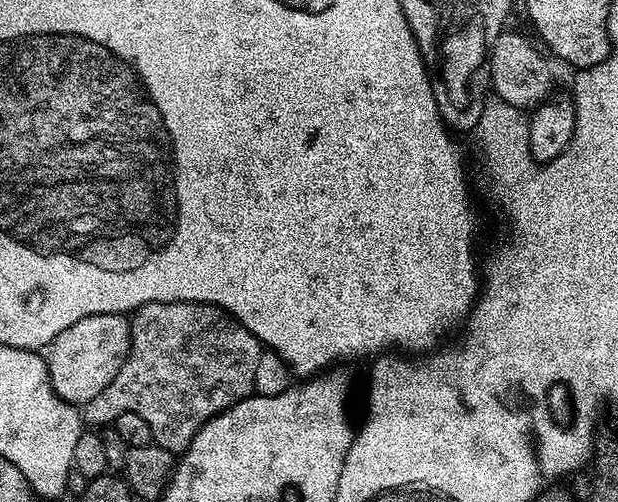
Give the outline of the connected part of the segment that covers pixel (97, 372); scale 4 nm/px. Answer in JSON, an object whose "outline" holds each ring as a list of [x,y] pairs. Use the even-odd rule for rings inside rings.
{"outline":[[[101,314],[88,316],[72,324],[72,328],[64,328],[64,332],[50,342],[45,360],[54,391],[65,402],[82,408],[116,380],[116,372],[124,368],[129,355],[130,318],[125,314]]]}

